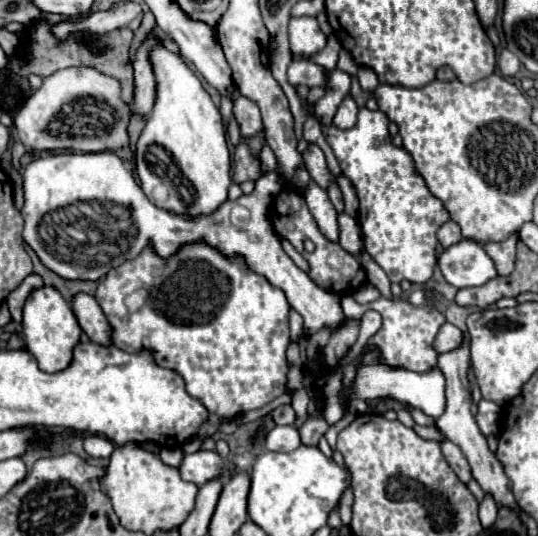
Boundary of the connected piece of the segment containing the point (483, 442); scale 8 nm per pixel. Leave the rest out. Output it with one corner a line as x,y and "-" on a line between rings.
465,341
465,347
461,347
461,351
449,351
439,355
437,365
441,367
441,371
445,371
445,379
447,379
447,409
445,415
441,415
441,419
435,421
435,425
439,427
439,431
451,439
455,445
461,447
463,455
467,457
473,477
477,479
477,483
483,487
485,493
491,493
497,501
497,505
507,505
507,507
515,507
515,497
509,489
509,479
503,471
503,463
497,459
497,455
493,451
489,451
487,447
487,439
485,435
481,435
473,413
471,413
471,395
467,391
467,367
469,367
469,343

